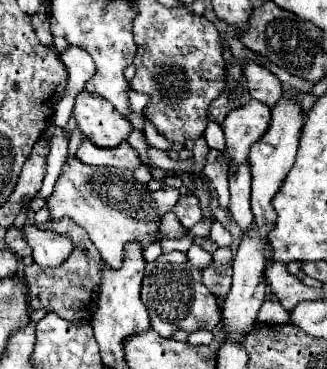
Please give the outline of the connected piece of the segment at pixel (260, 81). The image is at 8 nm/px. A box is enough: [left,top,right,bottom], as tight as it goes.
[244,61,282,107]

